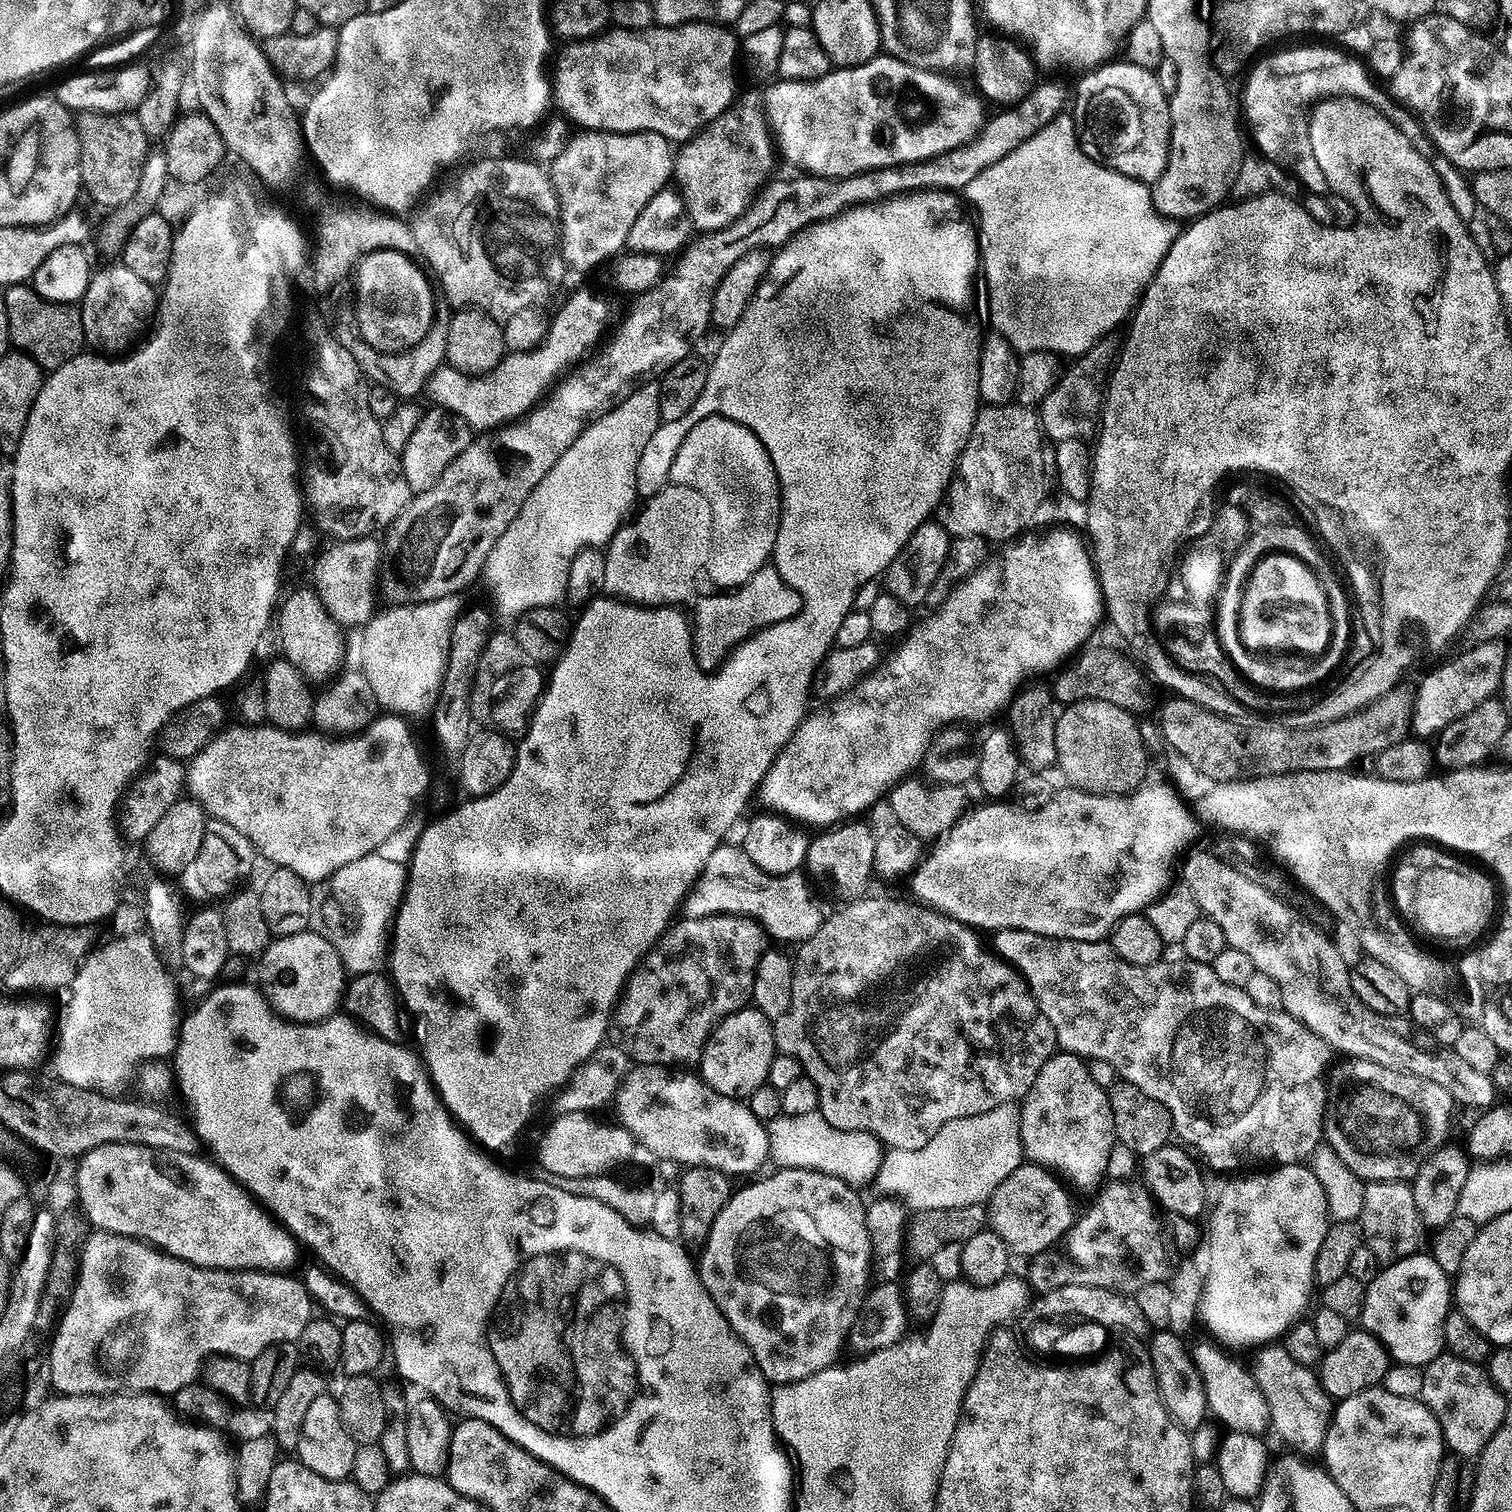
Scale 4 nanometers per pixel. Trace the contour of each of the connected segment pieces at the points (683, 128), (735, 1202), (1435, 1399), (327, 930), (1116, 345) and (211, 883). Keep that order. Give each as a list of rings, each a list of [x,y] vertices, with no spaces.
[[[679,24],[673,28],[617,28],[609,27],[599,35],[568,42],[563,45],[560,57],[556,60],[556,73],[550,76],[550,96],[560,107],[559,115],[563,119],[577,124],[577,129],[591,130],[593,132],[657,132],[667,140],[683,142],[692,139],[700,129],[707,126],[714,118],[721,116],[725,110],[731,108],[737,99],[736,92],[736,54],[738,58],[738,37],[735,31],[729,30],[722,24]]]
[[[781,1168],[781,1169],[779,1169],[779,1170],[776,1170],[776,1171],[773,1171],[773,1173],[774,1173],[774,1174],[773,1174],[773,1176],[764,1176],[764,1175],[761,1175],[761,1176],[760,1176],[760,1177],[759,1177],[759,1178],[756,1178],[756,1179],[760,1179],[760,1178],[761,1178],[761,1180],[756,1180],[756,1181],[754,1181],[754,1182],[753,1182],[753,1184],[748,1184],[748,1185],[746,1185],[746,1186],[745,1186],[745,1188],[740,1188],[740,1187],[737,1187],[737,1188],[736,1188],[736,1189],[735,1189],[735,1191],[733,1191],[733,1193],[732,1193],[732,1195],[731,1195],[731,1196],[729,1196],[729,1198],[728,1198],[728,1201],[727,1201],[727,1202],[726,1202],[726,1206],[722,1206],[722,1210],[721,1210],[721,1211],[720,1211],[720,1213],[719,1213],[719,1214],[718,1214],[718,1218],[714,1218],[714,1226],[713,1226],[713,1227],[712,1227],[712,1229],[711,1229],[711,1230],[710,1230],[710,1234],[709,1234],[709,1235],[708,1235],[708,1238],[707,1238],[707,1240],[705,1240],[705,1241],[704,1241],[704,1243],[703,1243],[703,1245],[702,1245],[702,1251],[704,1251],[704,1253],[702,1253],[702,1254],[701,1254],[701,1256],[700,1256],[700,1260],[699,1260],[699,1256],[698,1256],[698,1271],[699,1271],[699,1274],[700,1274],[700,1281],[702,1281],[702,1282],[703,1282],[703,1283],[704,1283],[704,1285],[705,1285],[705,1286],[706,1286],[706,1290],[707,1290],[707,1291],[708,1291],[708,1293],[709,1293],[709,1294],[710,1294],[710,1298],[714,1298],[714,1306],[718,1306],[718,1310],[722,1310],[722,1314],[723,1314],[723,1315],[724,1315],[724,1317],[725,1317],[725,1318],[726,1318],[726,1322],[730,1322],[730,1326],[731,1326],[731,1327],[732,1327],[732,1329],[733,1329],[733,1330],[734,1330],[734,1334],[738,1334],[738,1338],[742,1338],[742,1342],[743,1342],[743,1343],[744,1343],[744,1344],[745,1344],[745,1345],[746,1345],[746,1346],[747,1346],[747,1347],[748,1347],[748,1349],[749,1349],[749,1350],[750,1350],[750,1354],[754,1354],[754,1362],[755,1362],[755,1363],[756,1363],[756,1364],[757,1364],[757,1365],[758,1365],[758,1367],[760,1367],[760,1369],[761,1369],[761,1370],[762,1370],[762,1374],[763,1374],[763,1375],[764,1375],[764,1376],[767,1376],[767,1377],[768,1377],[768,1383],[769,1383],[769,1385],[772,1385],[772,1386],[775,1386],[775,1385],[777,1385],[777,1384],[789,1384],[789,1383],[790,1383],[790,1382],[798,1382],[798,1381],[799,1381],[799,1380],[801,1380],[801,1379],[802,1379],[802,1378],[810,1378],[810,1377],[811,1377],[811,1376],[812,1376],[812,1375],[813,1375],[813,1374],[815,1374],[815,1372],[821,1372],[821,1370],[822,1370],[822,1369],[824,1369],[824,1368],[829,1368],[829,1367],[831,1367],[831,1364],[832,1364],[832,1363],[833,1363],[833,1360],[832,1360],[832,1358],[833,1358],[833,1356],[834,1356],[834,1354],[835,1354],[835,1353],[836,1353],[836,1352],[837,1352],[837,1350],[838,1350],[838,1348],[839,1348],[839,1347],[840,1347],[840,1346],[841,1346],[841,1345],[842,1345],[842,1344],[843,1344],[843,1342],[844,1342],[844,1340],[845,1340],[845,1342],[846,1342],[846,1341],[847,1341],[847,1340],[848,1340],[848,1339],[849,1339],[849,1336],[850,1336],[850,1333],[851,1333],[851,1331],[852,1331],[852,1329],[853,1329],[853,1327],[854,1327],[854,1325],[855,1325],[855,1323],[856,1323],[856,1313],[855,1313],[855,1311],[853,1311],[853,1309],[855,1309],[855,1308],[856,1308],[856,1307],[857,1307],[857,1305],[859,1305],[859,1303],[860,1303],[860,1301],[861,1301],[861,1299],[862,1299],[862,1297],[863,1297],[863,1296],[864,1296],[864,1295],[865,1295],[865,1292],[866,1292],[866,1287],[865,1287],[865,1288],[864,1288],[864,1286],[865,1286],[865,1284],[866,1284],[866,1276],[867,1276],[867,1274],[868,1274],[868,1276],[869,1276],[869,1274],[870,1274],[870,1259],[871,1259],[871,1240],[870,1240],[870,1239],[869,1239],[869,1237],[868,1237],[868,1231],[867,1231],[867,1230],[866,1230],[866,1214],[865,1214],[865,1213],[864,1213],[864,1210],[865,1210],[865,1207],[866,1207],[866,1204],[865,1204],[865,1201],[863,1201],[863,1202],[862,1202],[862,1201],[860,1201],[860,1196],[859,1196],[859,1194],[858,1194],[858,1193],[856,1193],[856,1192],[859,1192],[859,1191],[857,1191],[857,1189],[856,1189],[856,1188],[855,1188],[855,1187],[853,1187],[853,1185],[850,1185],[850,1184],[848,1184],[848,1183],[847,1183],[847,1182],[846,1182],[846,1181],[845,1181],[845,1180],[838,1180],[838,1179],[836,1179],[836,1178],[834,1178],[834,1177],[833,1177],[833,1176],[830,1176],[830,1175],[824,1175],[824,1174],[822,1174],[822,1173],[821,1173],[821,1172],[814,1172],[814,1171],[806,1171],[806,1170],[805,1170],[805,1169],[804,1169],[804,1168]]]
[[[1441,1354],[1423,1365],[1424,1377],[1419,1399],[1438,1418],[1449,1453],[1465,1458],[1479,1457],[1480,1452],[1494,1438],[1502,1426],[1506,1410],[1510,1407],[1505,1393],[1488,1377],[1479,1364],[1471,1364],[1451,1354]]]
[[[377,850],[355,862],[346,862],[334,874],[315,881],[308,894],[311,931],[326,938],[338,950],[345,973],[352,976],[381,971],[390,952],[390,921],[404,894],[406,868],[384,854]]]
[[[1119,335],[1103,336],[1093,348],[1086,350],[1082,356],[1075,357],[1069,363],[1072,365],[1069,368],[1067,365],[1061,371],[1060,380],[1054,390],[1050,390],[1050,394],[1046,394],[1046,398],[1038,406],[1040,427],[1049,441],[1087,441],[1097,435],[1106,385],[1121,347]]]
[[[209,819],[206,830],[202,834],[202,847],[198,855],[190,861],[190,866],[178,874],[178,880],[184,887],[186,895],[192,898],[208,900],[210,898],[225,897],[237,887],[239,880],[244,880],[252,872],[252,867],[258,861],[258,853],[246,838],[246,834],[234,830],[230,822]]]

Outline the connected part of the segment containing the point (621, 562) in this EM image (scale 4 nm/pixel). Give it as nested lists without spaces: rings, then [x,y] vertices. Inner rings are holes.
[[[669,483],[658,494],[647,497],[643,504],[644,509],[640,513],[637,511],[630,522],[621,524],[606,546],[603,553],[606,562],[604,592],[612,588],[609,597],[635,606],[684,606],[692,596],[696,575],[704,572],[704,563],[712,545],[710,506],[704,496],[693,488],[674,483]]]

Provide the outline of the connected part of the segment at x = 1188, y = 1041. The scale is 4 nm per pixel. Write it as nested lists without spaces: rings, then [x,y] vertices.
[[[1001,928],[995,933],[991,947],[996,954],[1007,960],[1028,983],[1028,989],[1034,994],[1042,1014],[1050,1018],[1050,1026],[1054,1026],[1056,1043],[1063,1051],[1073,1052],[1076,1056],[1110,1062],[1114,1066],[1119,1079],[1130,1082],[1142,1090],[1142,1094],[1150,1094],[1166,1110],[1172,1119],[1172,1126],[1177,1137],[1185,1140],[1183,1143],[1189,1149],[1197,1148],[1216,1168],[1236,1168],[1239,1164],[1260,1164],[1256,1166],[1279,1166],[1281,1164],[1299,1164],[1311,1157],[1312,1151],[1322,1142],[1324,1135],[1324,1110],[1328,1103],[1328,1086],[1326,1073],[1329,1071],[1328,1043],[1318,1034],[1314,1034],[1302,1022],[1298,1022],[1290,1013],[1275,1008],[1263,1008],[1245,994],[1243,988],[1226,986],[1226,982],[1218,979],[1218,974],[1210,964],[1183,960],[1182,962],[1166,962],[1161,959],[1158,964],[1150,966],[1134,966],[1118,954],[1114,954],[1111,943],[1095,940],[1056,940],[1053,936],[1034,934],[1030,930],[1017,928]]]

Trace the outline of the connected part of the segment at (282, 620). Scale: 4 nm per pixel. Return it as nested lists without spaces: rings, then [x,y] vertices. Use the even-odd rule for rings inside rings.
[[[305,586],[297,592],[283,597],[278,611],[274,616],[274,632],[280,635],[280,648],[283,659],[296,667],[296,671],[309,682],[333,679],[345,667],[344,664],[344,636],[340,625],[321,606],[311,587]]]

